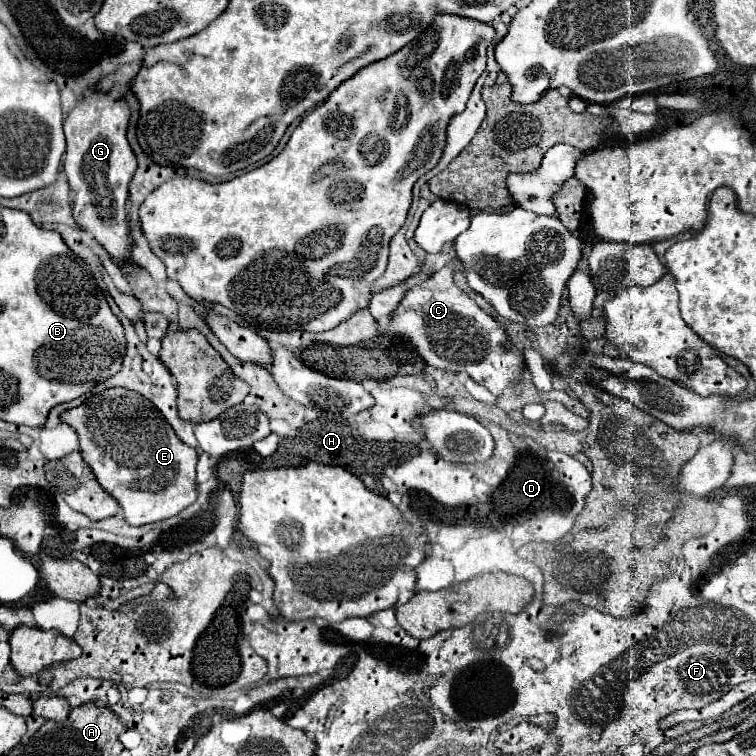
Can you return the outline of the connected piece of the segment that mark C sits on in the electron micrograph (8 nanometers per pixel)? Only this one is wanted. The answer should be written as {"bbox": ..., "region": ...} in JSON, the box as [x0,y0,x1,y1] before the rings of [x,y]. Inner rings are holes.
{"bbox":[395,257,523,395],"region":[[[455,257],[441,271],[431,275],[431,279],[409,289],[395,309],[395,335],[413,341],[417,353],[429,365],[443,371],[463,371],[493,395],[501,395],[503,389],[523,381],[523,353],[513,345],[505,329],[453,283],[457,265],[461,265],[461,261]]]}

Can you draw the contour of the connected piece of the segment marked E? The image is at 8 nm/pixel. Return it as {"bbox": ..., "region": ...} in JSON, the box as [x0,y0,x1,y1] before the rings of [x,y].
{"bbox":[61,389,197,525],"region":[[[119,389],[119,407],[109,403],[107,395],[91,395],[83,405],[61,413],[61,421],[69,423],[81,443],[85,463],[93,469],[101,487],[113,495],[129,525],[145,525],[179,515],[197,501],[197,449],[185,445],[167,425],[159,409],[143,395]]]}

